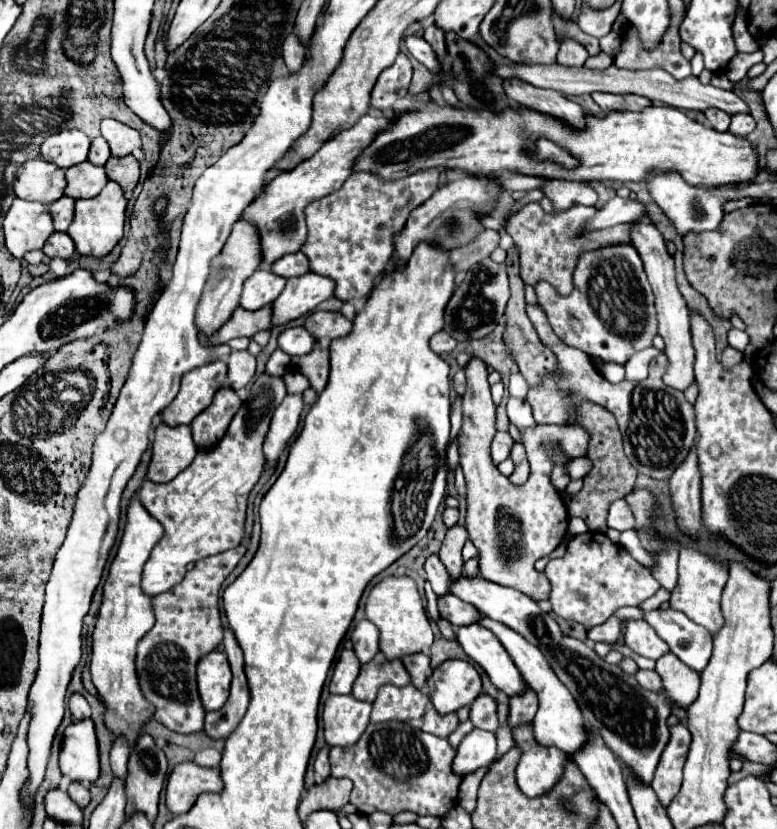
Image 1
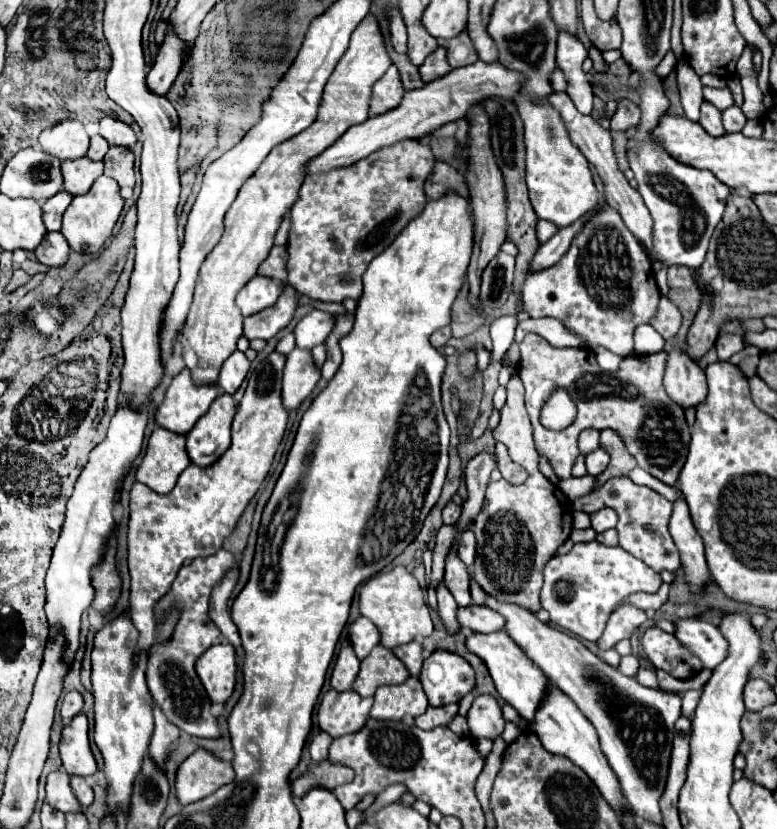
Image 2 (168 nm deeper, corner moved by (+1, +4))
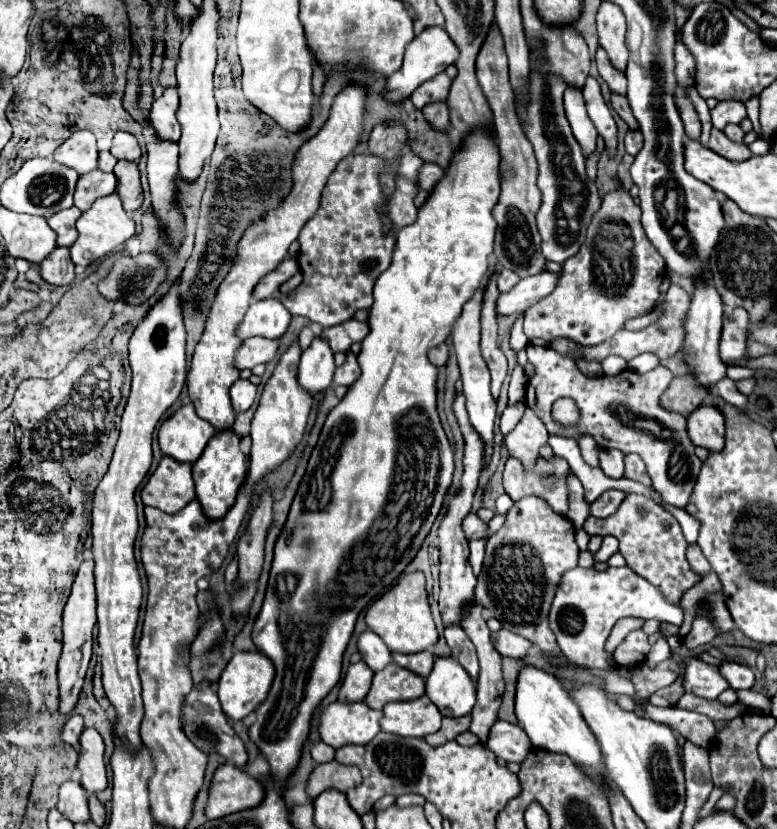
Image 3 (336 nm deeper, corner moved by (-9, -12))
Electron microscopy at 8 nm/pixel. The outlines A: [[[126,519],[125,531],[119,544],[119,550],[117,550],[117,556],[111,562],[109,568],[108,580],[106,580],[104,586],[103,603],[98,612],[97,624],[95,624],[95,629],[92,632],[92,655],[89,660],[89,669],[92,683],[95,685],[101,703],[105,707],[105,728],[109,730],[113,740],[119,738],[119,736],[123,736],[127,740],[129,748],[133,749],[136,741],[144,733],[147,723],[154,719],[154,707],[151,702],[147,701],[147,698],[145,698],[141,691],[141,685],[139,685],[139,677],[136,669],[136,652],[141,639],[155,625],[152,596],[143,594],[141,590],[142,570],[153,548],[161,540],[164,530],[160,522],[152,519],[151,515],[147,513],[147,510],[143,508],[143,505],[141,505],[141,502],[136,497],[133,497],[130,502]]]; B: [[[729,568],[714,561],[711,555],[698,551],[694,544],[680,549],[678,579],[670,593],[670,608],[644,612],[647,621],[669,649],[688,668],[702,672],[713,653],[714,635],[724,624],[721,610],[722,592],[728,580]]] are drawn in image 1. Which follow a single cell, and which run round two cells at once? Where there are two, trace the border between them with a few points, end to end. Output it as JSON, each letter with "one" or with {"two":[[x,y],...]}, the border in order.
{"A":"one","B":{"two":[[670,608],[682,611],[713,635]]}}

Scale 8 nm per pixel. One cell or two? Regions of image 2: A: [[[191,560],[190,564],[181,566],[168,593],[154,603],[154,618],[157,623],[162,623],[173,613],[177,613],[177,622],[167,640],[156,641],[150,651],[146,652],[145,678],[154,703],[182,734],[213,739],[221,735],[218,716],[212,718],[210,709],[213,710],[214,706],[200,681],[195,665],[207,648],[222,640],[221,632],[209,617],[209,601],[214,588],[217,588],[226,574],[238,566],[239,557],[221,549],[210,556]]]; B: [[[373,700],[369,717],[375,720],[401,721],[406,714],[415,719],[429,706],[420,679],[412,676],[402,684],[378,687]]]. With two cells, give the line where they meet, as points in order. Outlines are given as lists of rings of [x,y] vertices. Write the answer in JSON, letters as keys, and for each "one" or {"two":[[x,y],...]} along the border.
{"A":"one","B":"one"}

